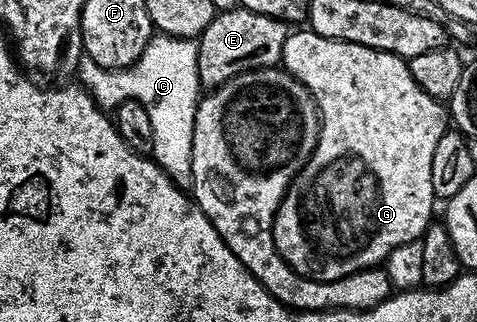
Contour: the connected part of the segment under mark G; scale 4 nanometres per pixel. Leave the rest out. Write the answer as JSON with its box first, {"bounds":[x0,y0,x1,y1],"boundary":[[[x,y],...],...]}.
{"bounds":[273,30,447,280],"boundary":[[[308,30],[290,31],[283,46],[281,64],[286,72],[291,73],[313,95],[313,100],[317,103],[321,113],[321,134],[317,137],[317,145],[310,154],[308,162],[298,172],[293,183],[289,185],[289,189],[285,191],[283,202],[279,202],[279,208],[273,215],[273,241],[277,247],[277,253],[281,255],[283,262],[287,262],[287,266],[291,266],[299,274],[312,276],[315,280],[338,280],[347,278],[347,274],[355,274],[364,268],[384,265],[391,250],[395,250],[395,246],[401,246],[412,240],[420,240],[427,226],[434,219],[435,197],[431,190],[431,154],[435,154],[435,146],[447,130],[447,112],[442,101],[431,98],[431,94],[421,89],[419,82],[411,78],[409,65],[402,57],[383,50],[359,46],[355,42],[323,38]]]}

